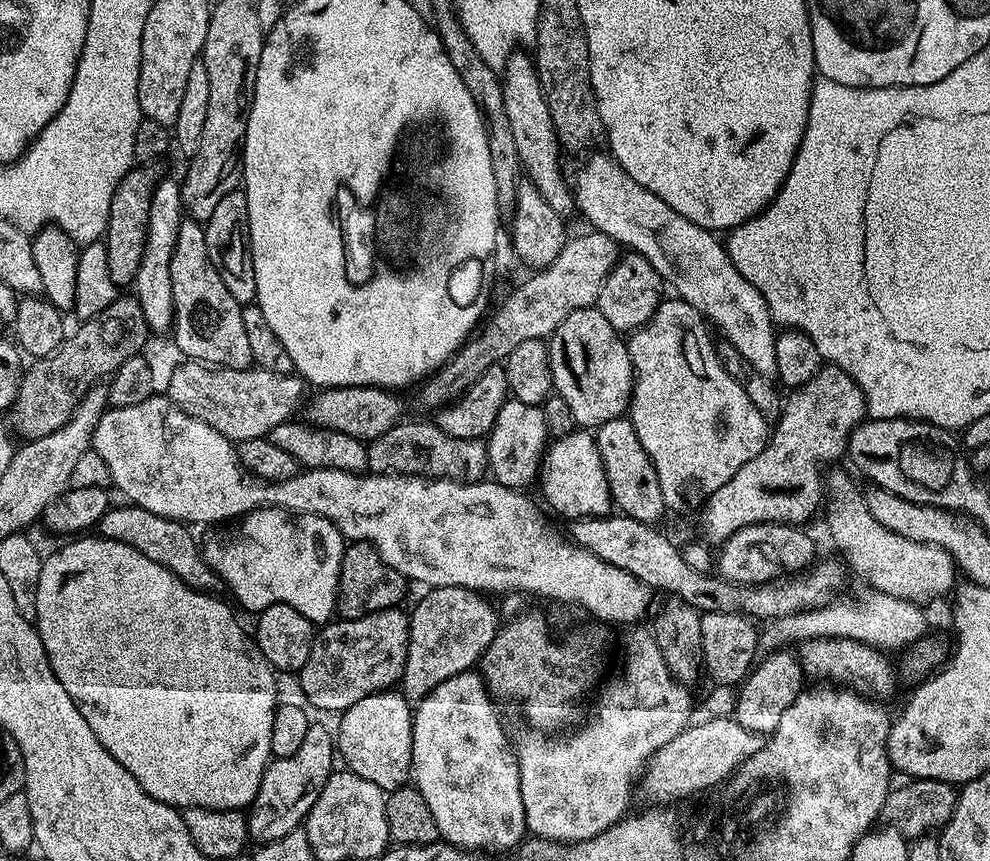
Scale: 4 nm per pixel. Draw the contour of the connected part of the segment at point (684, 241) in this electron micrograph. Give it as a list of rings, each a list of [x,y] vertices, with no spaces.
[[[606,154],[594,157],[583,170],[574,192],[574,202],[595,231],[606,233],[619,245],[630,247],[628,249],[633,253],[650,262],[653,270],[667,285],[669,283],[677,291],[675,293],[681,299],[694,305],[701,315],[722,330],[721,335],[734,345],[758,374],[767,380],[776,380],[778,330],[769,304],[758,288],[741,274],[737,264],[730,258],[727,247],[721,241],[718,242],[713,231],[690,222],[688,218],[682,218],[672,206],[667,206],[662,198],[634,182],[634,178],[626,174],[613,157]]]

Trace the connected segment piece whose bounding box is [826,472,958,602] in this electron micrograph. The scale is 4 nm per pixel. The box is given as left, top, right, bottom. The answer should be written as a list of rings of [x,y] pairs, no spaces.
[[[834,472],[826,478],[826,494],[830,496],[828,504],[828,528],[839,550],[846,556],[849,566],[864,584],[878,589],[882,593],[897,596],[900,600],[913,602],[925,602],[935,596],[944,596],[953,591],[958,580],[958,569],[955,561],[947,550],[934,544],[923,544],[920,541],[911,541],[902,534],[896,534],[894,530],[882,526],[874,518],[866,504],[864,494],[860,494],[851,480],[842,472]]]

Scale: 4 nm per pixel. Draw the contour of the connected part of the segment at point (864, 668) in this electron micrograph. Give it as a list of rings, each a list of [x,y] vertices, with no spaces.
[[[825,636],[817,640],[803,641],[799,648],[800,666],[809,681],[831,682],[836,686],[847,686],[861,694],[867,693],[866,690],[869,688],[880,696],[886,695],[892,688],[892,668],[884,661],[885,653],[876,646],[865,644],[862,640]]]

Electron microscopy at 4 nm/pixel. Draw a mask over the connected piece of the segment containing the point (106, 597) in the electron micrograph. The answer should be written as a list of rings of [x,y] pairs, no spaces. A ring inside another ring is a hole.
[[[88,534],[65,544],[68,544],[65,548],[58,549],[52,557],[44,560],[38,578],[34,627],[40,633],[40,641],[46,650],[48,661],[58,682],[62,682],[66,694],[70,694],[82,718],[86,718],[86,726],[94,730],[98,742],[102,742],[106,751],[132,775],[138,782],[138,786],[142,786],[142,790],[150,798],[163,804],[170,804],[177,810],[185,808],[247,809],[259,792],[264,769],[272,756],[270,730],[274,730],[274,714],[278,707],[277,673],[268,659],[261,654],[255,639],[249,633],[247,636],[243,626],[236,621],[236,616],[232,613],[233,605],[223,604],[225,602],[223,599],[187,588],[178,577],[170,574],[170,570],[158,566],[158,562],[150,562],[146,554],[138,554],[138,550],[122,542]]]

